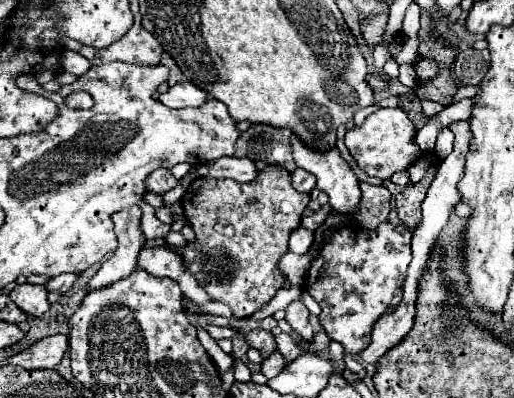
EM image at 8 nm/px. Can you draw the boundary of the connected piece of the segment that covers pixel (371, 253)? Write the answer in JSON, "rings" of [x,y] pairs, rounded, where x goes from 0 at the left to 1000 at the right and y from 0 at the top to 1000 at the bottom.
{"rings":[[[835,425],[815,460],[796,465],[768,495],[772,535],[788,570],[765,565],[757,555],[741,560],[733,575],[660,570],[656,585],[644,590],[640,611],[625,621],[621,646],[601,676],[593,726],[625,766],[621,807],[636,842],[648,857],[660,857],[683,892],[702,887],[718,867],[714,842],[722,842],[726,812],[757,771],[768,771],[780,756],[788,686],[804,651],[796,575],[804,575],[819,555],[819,510],[842,445],[846,425]]]}

